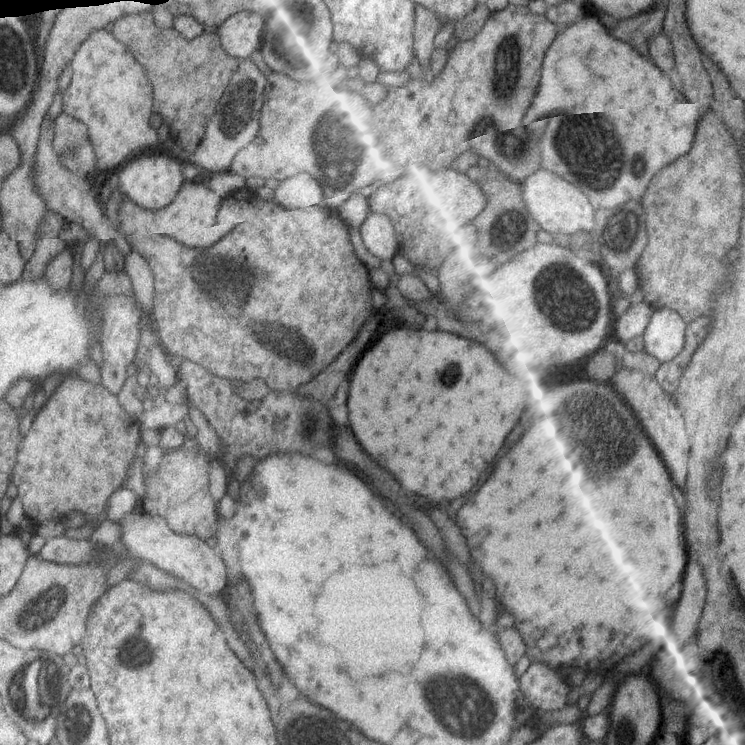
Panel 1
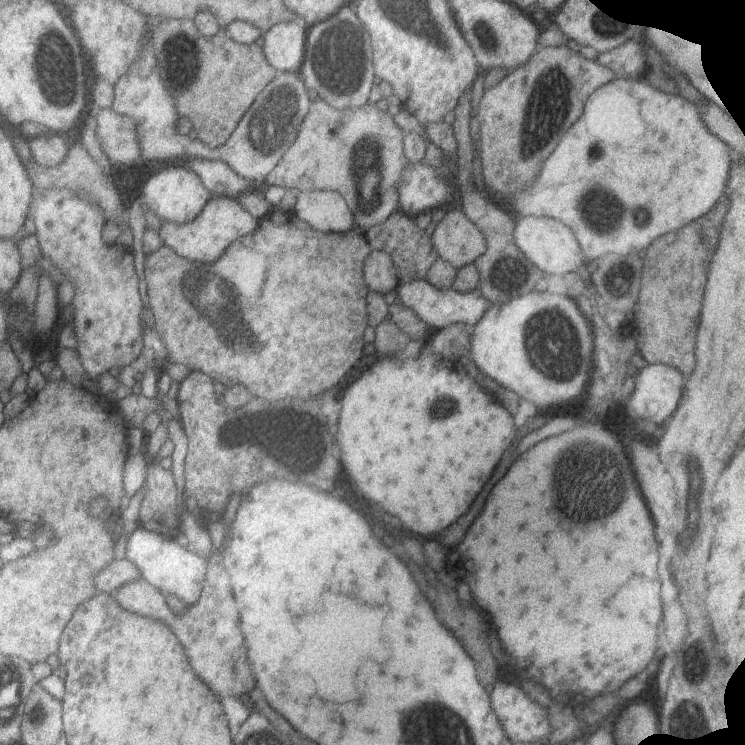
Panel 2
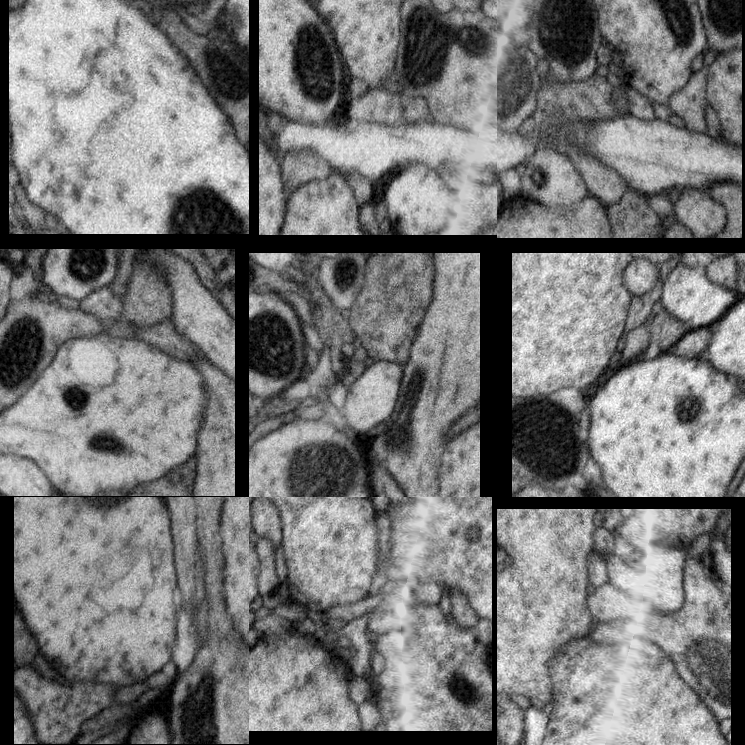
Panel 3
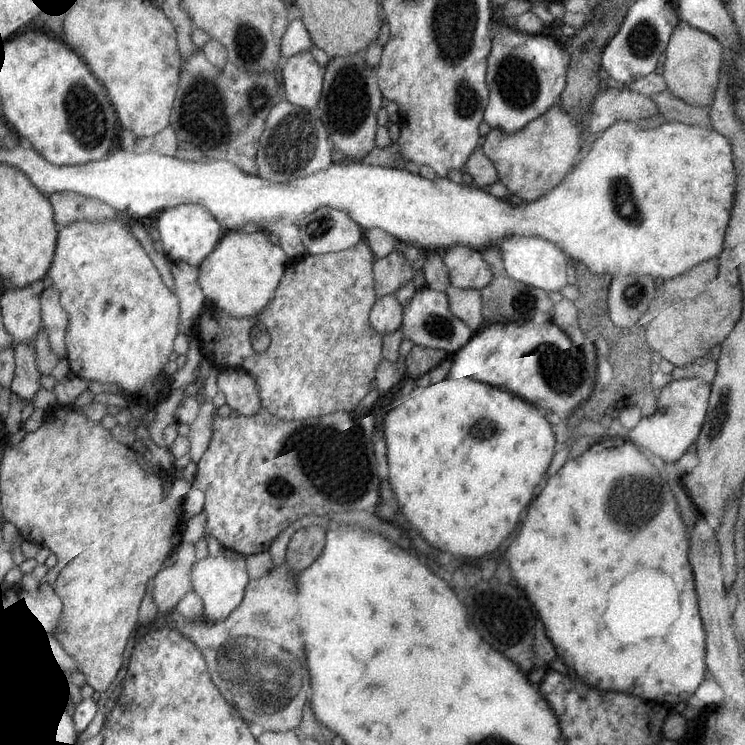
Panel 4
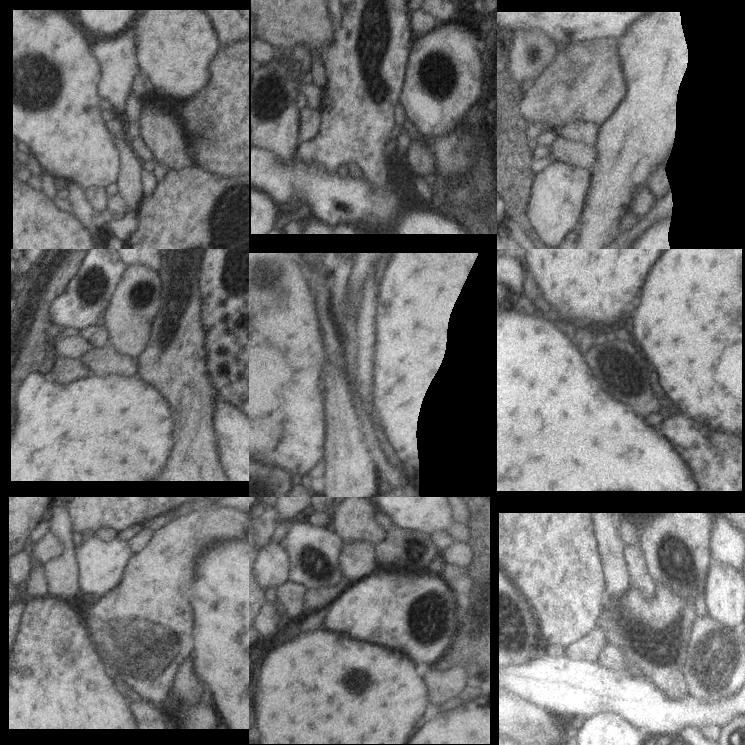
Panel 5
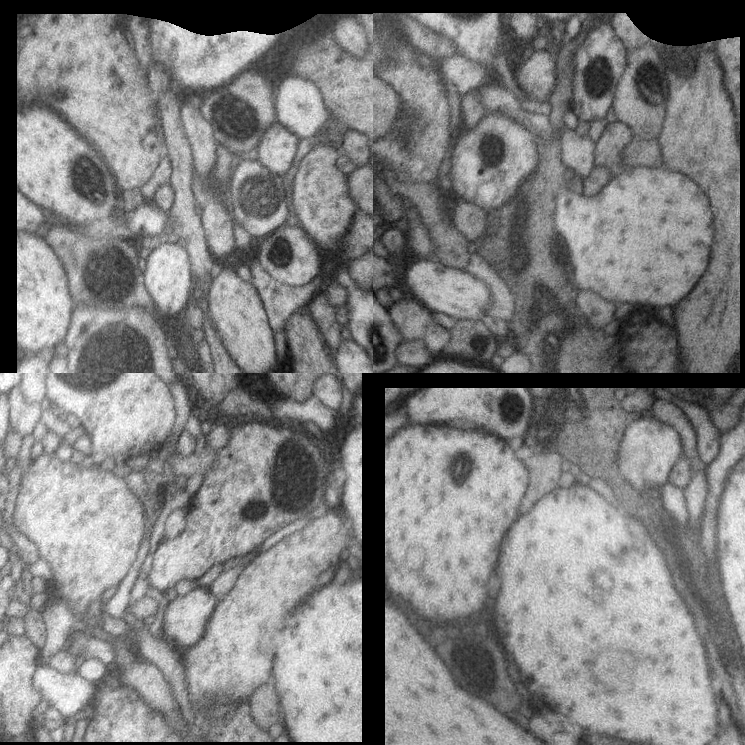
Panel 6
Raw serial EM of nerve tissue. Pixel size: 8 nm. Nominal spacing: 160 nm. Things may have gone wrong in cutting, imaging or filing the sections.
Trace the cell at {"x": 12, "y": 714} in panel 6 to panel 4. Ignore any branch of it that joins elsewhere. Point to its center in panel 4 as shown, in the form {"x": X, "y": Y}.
{"x": 41, "y": 602}

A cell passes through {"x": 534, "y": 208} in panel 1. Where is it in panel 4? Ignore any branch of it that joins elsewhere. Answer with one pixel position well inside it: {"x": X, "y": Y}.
{"x": 535, "y": 262}

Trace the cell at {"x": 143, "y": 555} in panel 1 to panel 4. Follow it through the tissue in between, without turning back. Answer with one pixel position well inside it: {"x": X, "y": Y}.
{"x": 221, "y": 582}

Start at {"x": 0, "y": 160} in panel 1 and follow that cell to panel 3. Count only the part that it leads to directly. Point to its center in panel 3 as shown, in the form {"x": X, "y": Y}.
{"x": 299, "y": 168}

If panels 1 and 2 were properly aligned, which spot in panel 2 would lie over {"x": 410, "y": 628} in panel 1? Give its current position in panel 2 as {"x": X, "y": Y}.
{"x": 384, "y": 653}

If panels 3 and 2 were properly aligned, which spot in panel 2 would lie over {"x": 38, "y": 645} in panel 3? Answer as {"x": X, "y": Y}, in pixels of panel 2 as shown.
{"x": 521, "y": 647}

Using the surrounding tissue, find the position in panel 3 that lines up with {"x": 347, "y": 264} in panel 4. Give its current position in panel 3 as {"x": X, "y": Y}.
{"x": 565, "y": 218}

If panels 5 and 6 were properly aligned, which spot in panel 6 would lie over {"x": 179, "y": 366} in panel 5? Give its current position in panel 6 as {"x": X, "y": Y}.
{"x": 705, "y": 153}

